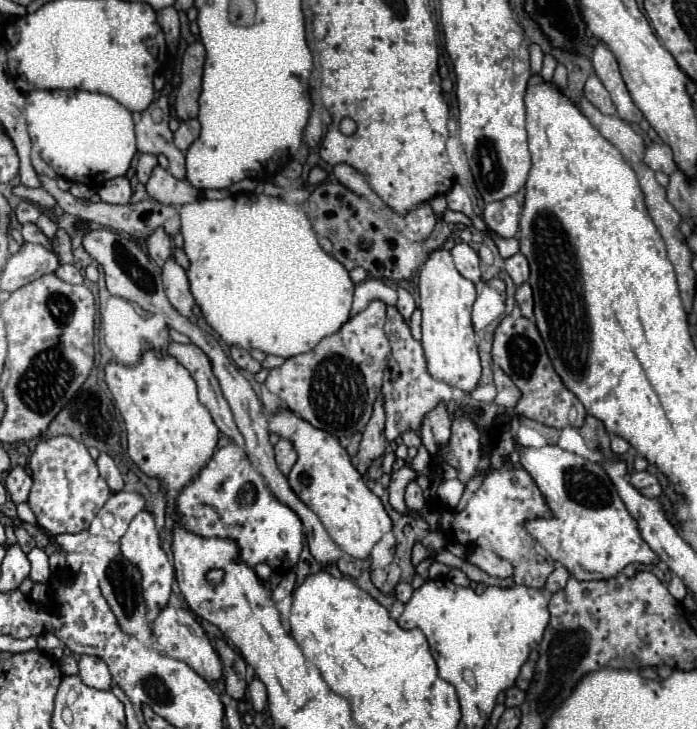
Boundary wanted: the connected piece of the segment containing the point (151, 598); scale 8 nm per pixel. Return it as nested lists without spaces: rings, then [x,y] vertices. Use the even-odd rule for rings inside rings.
[[[142,509],[132,521],[124,537],[120,539],[120,553],[126,561],[134,563],[142,575],[142,597],[146,603],[146,611],[160,611],[162,607],[168,605],[170,593],[172,593],[172,583],[174,583],[174,567],[170,565],[170,559],[164,551],[160,533],[156,529],[156,517],[152,511]]]

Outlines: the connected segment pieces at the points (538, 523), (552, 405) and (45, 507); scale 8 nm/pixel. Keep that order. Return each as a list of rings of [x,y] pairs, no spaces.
[[[518,441],[514,443],[516,451],[520,455],[520,467],[530,473],[534,483],[538,485],[540,493],[546,499],[548,509],[552,511],[552,517],[548,519],[528,519],[524,523],[526,531],[536,541],[536,552],[554,563],[559,563],[570,571],[572,577],[580,581],[592,581],[592,579],[610,579],[616,577],[628,563],[658,563],[658,555],[644,543],[640,537],[636,521],[630,517],[626,505],[618,497],[610,477],[602,469],[600,463],[592,463],[576,453],[568,453],[560,449],[558,445],[544,445],[544,447],[522,447]]]
[[[510,315],[506,319],[502,319],[494,331],[492,361],[514,381],[514,385],[522,393],[518,405],[514,407],[516,415],[524,415],[532,421],[538,421],[538,423],[544,423],[544,425],[550,425],[556,429],[568,427],[568,423],[574,429],[582,427],[586,411],[584,411],[582,403],[574,397],[574,393],[570,393],[564,387],[564,383],[560,381],[560,377],[556,375],[552,363],[546,355],[544,341],[532,321],[528,321],[526,317],[514,319]]]
[[[68,435],[38,443],[30,457],[30,467],[34,473],[34,485],[28,497],[28,505],[32,507],[38,523],[48,531],[48,535],[78,533],[82,529],[88,529],[96,513],[110,497],[110,487],[100,477],[86,445]]]

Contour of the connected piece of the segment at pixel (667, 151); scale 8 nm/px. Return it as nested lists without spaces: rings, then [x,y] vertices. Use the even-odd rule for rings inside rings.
[[[652,143],[646,147],[646,157],[644,163],[654,169],[654,171],[664,171],[664,173],[674,173],[678,167],[674,163],[674,155],[672,149],[664,143]]]

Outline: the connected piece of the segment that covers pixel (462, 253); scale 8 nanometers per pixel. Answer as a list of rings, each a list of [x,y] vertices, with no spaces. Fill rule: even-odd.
[[[458,243],[458,245],[450,251],[450,255],[452,255],[454,265],[456,265],[456,269],[460,271],[462,277],[470,279],[472,283],[478,283],[478,281],[480,281],[480,269],[478,269],[480,259],[478,259],[478,253],[476,253],[470,245]]]

